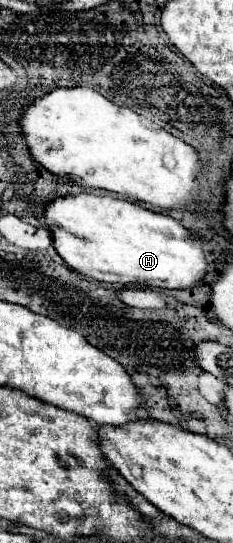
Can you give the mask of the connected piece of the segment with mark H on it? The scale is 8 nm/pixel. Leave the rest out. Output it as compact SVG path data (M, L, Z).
M90 192L56 198L46 206L46 220L62 260L72 270L104 284L194 288L208 272L202 242L178 220L122 198Z

